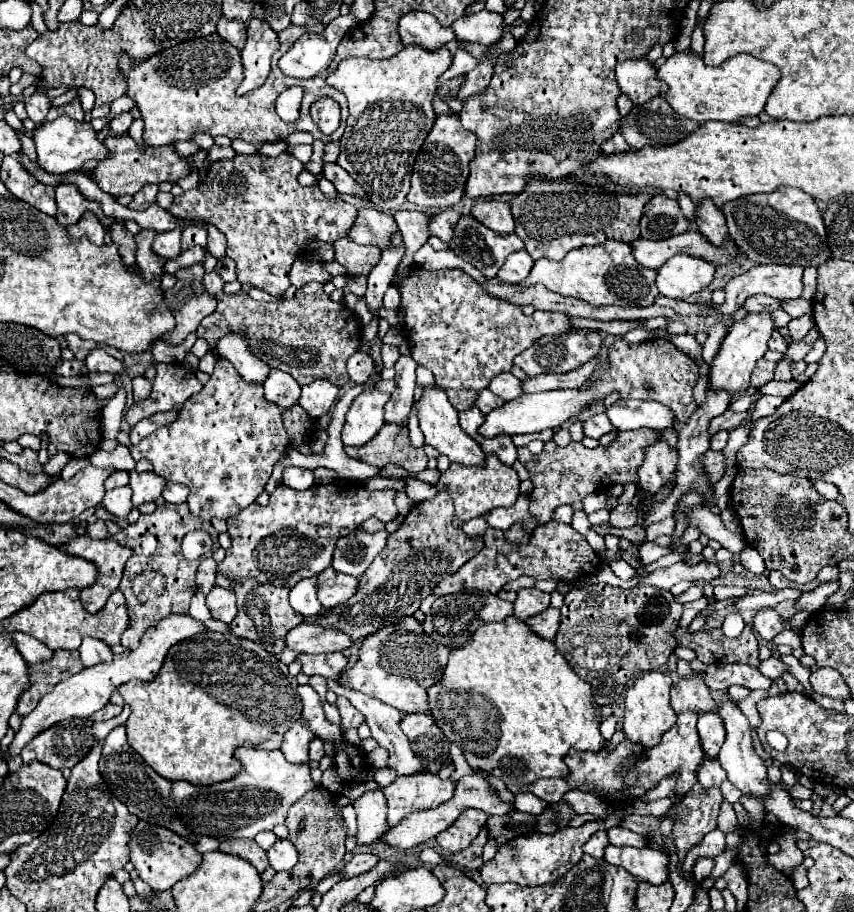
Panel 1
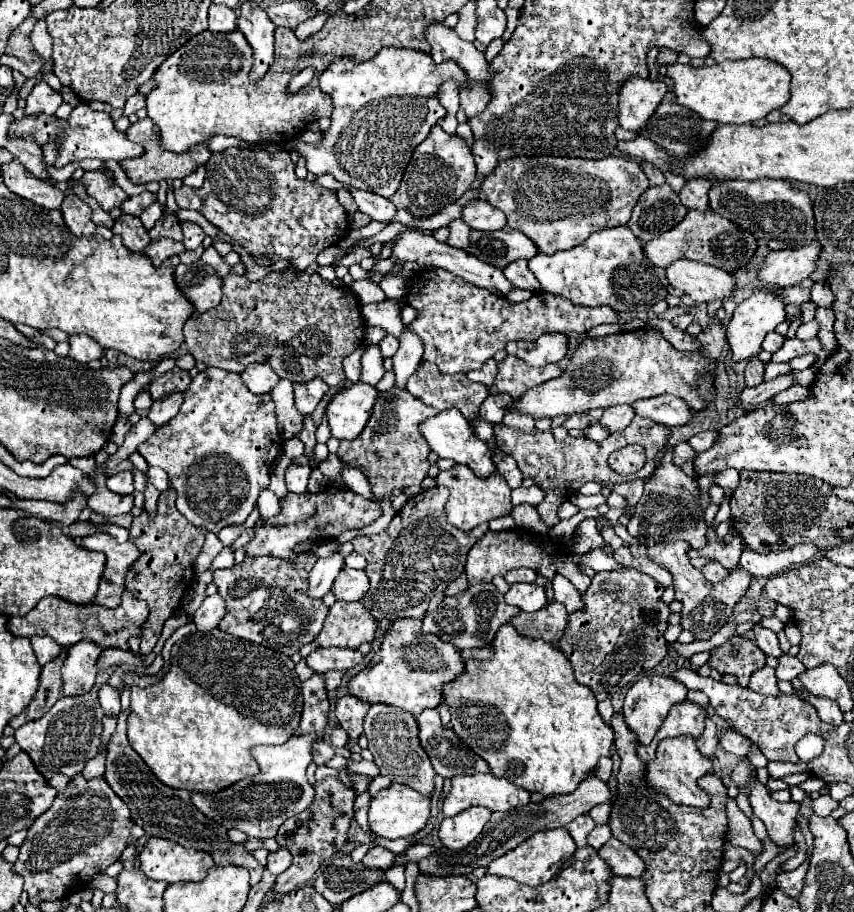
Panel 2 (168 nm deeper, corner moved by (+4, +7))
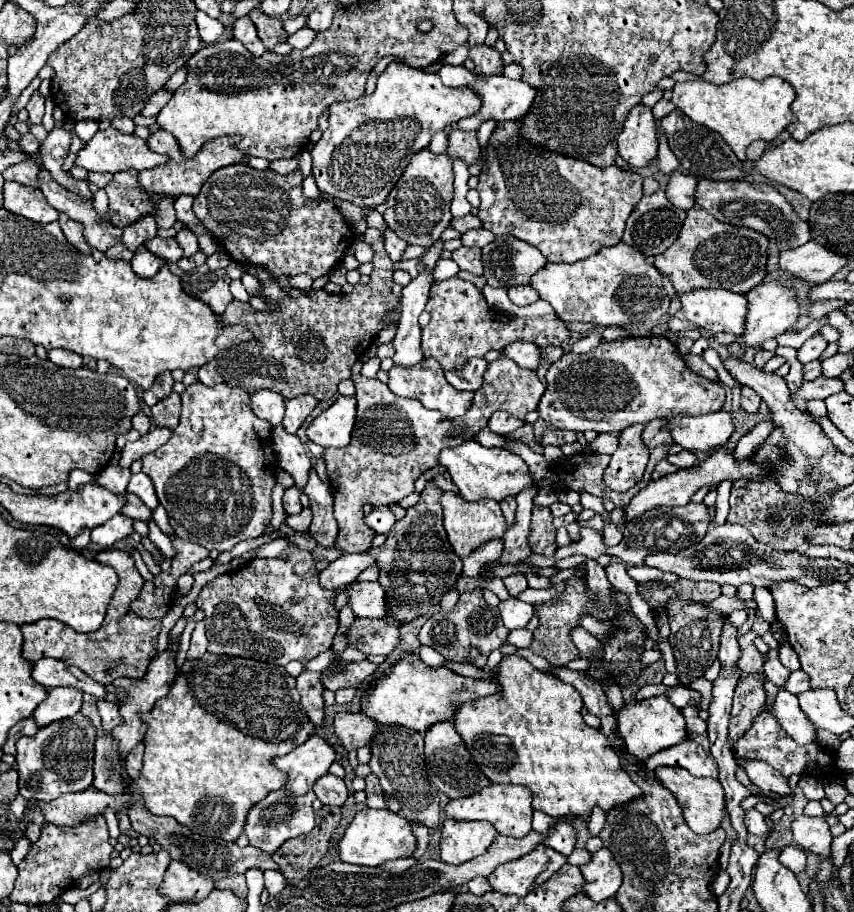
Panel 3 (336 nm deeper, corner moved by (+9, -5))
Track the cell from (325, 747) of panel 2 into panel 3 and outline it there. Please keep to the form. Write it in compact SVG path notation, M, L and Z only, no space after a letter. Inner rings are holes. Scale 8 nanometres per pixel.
M328 774L328 776L322 776L318 782L316 782L316 796L322 804L330 804L330 806L344 806L346 798L348 798L348 788L344 784L344 780Z

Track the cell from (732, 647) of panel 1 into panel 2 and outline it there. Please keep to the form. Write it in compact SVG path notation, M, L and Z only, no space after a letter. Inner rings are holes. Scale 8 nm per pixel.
M735 634L725 644L711 650L709 666L715 668L719 674L737 676L739 684L747 686L751 672L765 666L765 654L751 638Z

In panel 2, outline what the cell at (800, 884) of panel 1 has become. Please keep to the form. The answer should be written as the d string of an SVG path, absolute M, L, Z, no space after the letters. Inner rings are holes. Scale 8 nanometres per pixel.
M735 798L727 800L727 820L731 826L731 834L733 834L733 840L731 840L733 846L741 846L757 854L763 852L763 842L753 834L751 820L741 812Z

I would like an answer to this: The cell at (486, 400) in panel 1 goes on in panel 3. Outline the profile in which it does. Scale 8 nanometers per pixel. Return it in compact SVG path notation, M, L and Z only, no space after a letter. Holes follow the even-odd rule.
M494 412L490 422L488 422L488 428L492 432L496 432L496 434L510 434L520 426L524 426L524 422L514 418L514 416L510 416L508 412Z

